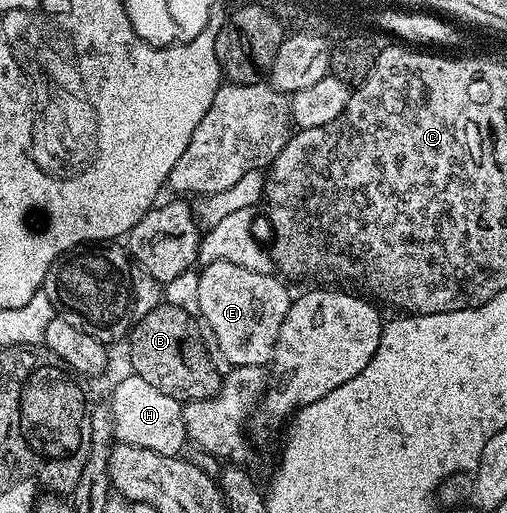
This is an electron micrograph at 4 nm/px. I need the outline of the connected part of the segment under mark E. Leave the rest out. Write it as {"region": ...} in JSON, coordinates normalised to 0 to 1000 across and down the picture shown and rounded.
{"region":[[[452,507],[410,511],[398,524],[393,552],[385,558],[385,581],[393,587],[389,612],[400,628],[408,626],[408,635],[448,704],[446,712],[525,715],[542,692],[546,655],[554,647],[554,632],[562,632],[562,616],[578,587],[578,573],[566,567],[568,552],[552,546],[540,532],[491,530],[491,522],[475,522],[475,515],[452,515]]]}

